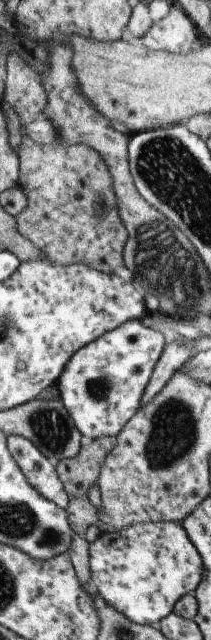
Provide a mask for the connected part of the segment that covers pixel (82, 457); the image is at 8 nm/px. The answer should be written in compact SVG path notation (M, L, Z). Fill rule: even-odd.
M106 436L104 438L84 439L79 445L79 452L68 459L60 459L55 465L55 472L65 489L67 495L67 506L65 514L72 532L84 537L86 529L95 523L96 510L89 502L87 489L97 483L97 477L100 475L100 468L104 463L104 458L109 451L112 451L115 438Z

